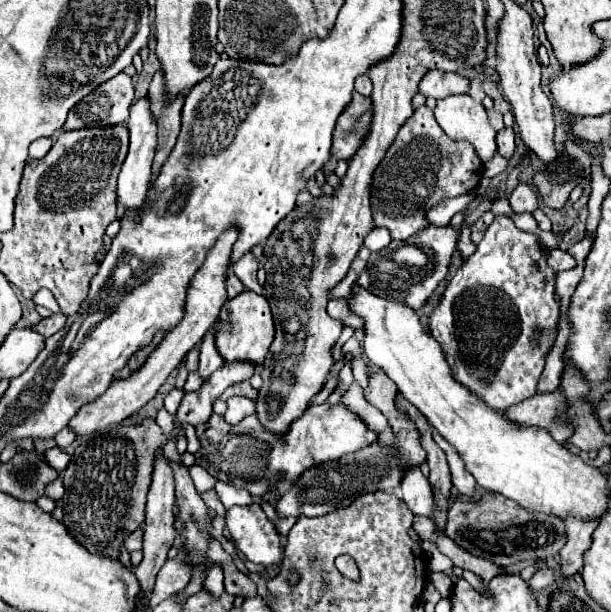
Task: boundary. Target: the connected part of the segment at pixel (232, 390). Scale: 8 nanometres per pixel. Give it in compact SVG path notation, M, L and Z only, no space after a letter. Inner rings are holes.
M248 381L235 383L228 387L219 397L220 400L226 401L231 396L243 396L249 399L257 400L258 391L251 387Z

